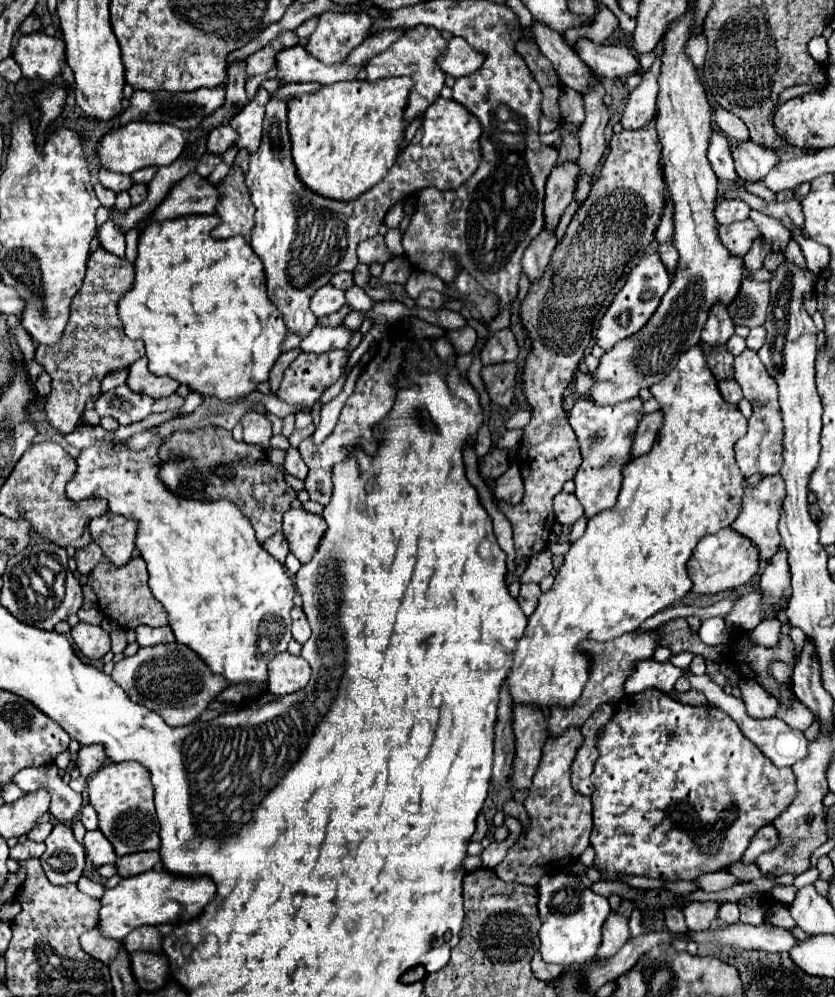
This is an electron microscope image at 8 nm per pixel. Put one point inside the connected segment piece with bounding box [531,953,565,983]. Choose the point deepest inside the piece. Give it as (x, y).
(544, 971)

